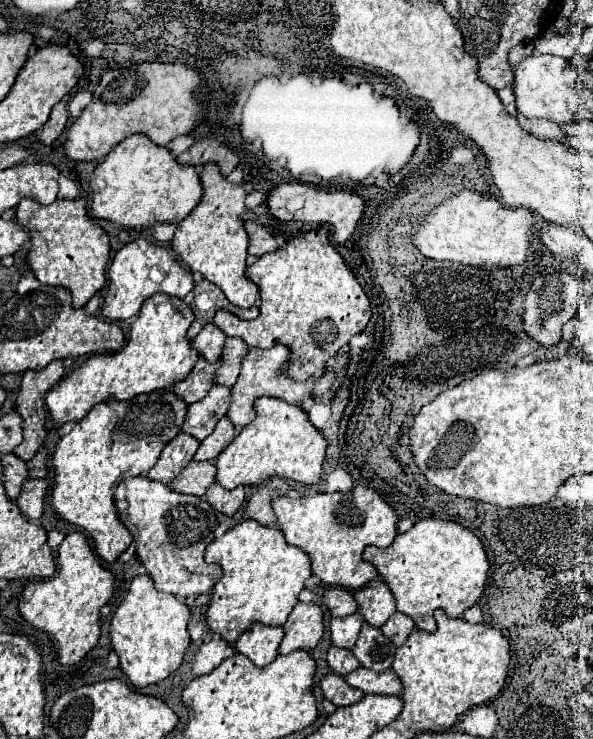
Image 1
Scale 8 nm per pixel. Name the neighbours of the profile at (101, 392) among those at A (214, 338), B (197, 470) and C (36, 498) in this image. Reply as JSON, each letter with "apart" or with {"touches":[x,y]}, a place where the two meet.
{"A":{"touches":[194,349]},"B":"apart","C":"apart"}

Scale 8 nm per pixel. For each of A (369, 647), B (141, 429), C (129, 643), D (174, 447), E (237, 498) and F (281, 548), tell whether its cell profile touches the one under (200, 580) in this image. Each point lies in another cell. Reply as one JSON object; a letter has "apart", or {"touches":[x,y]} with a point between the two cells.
{"A":"apart","B":{"touches":[116,508]},"C":{"touches":[160,590]},"D":{"touches":[155,480]},"E":{"touches":[210,504]},"F":{"touches":[212,563]}}

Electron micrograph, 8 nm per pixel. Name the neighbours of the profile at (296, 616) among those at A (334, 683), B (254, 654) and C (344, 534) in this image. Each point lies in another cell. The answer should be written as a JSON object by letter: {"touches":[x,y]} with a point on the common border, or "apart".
{"A":"apart","B":{"touches":[281,640]},"C":"apart"}

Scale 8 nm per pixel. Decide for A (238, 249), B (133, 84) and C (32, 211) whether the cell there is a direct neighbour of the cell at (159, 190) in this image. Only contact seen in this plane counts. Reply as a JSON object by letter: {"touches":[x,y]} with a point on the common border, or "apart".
{"A":{"touches":[198,200]},"B":{"touches":[127,137]},"C":{"touches":[88,210]}}

